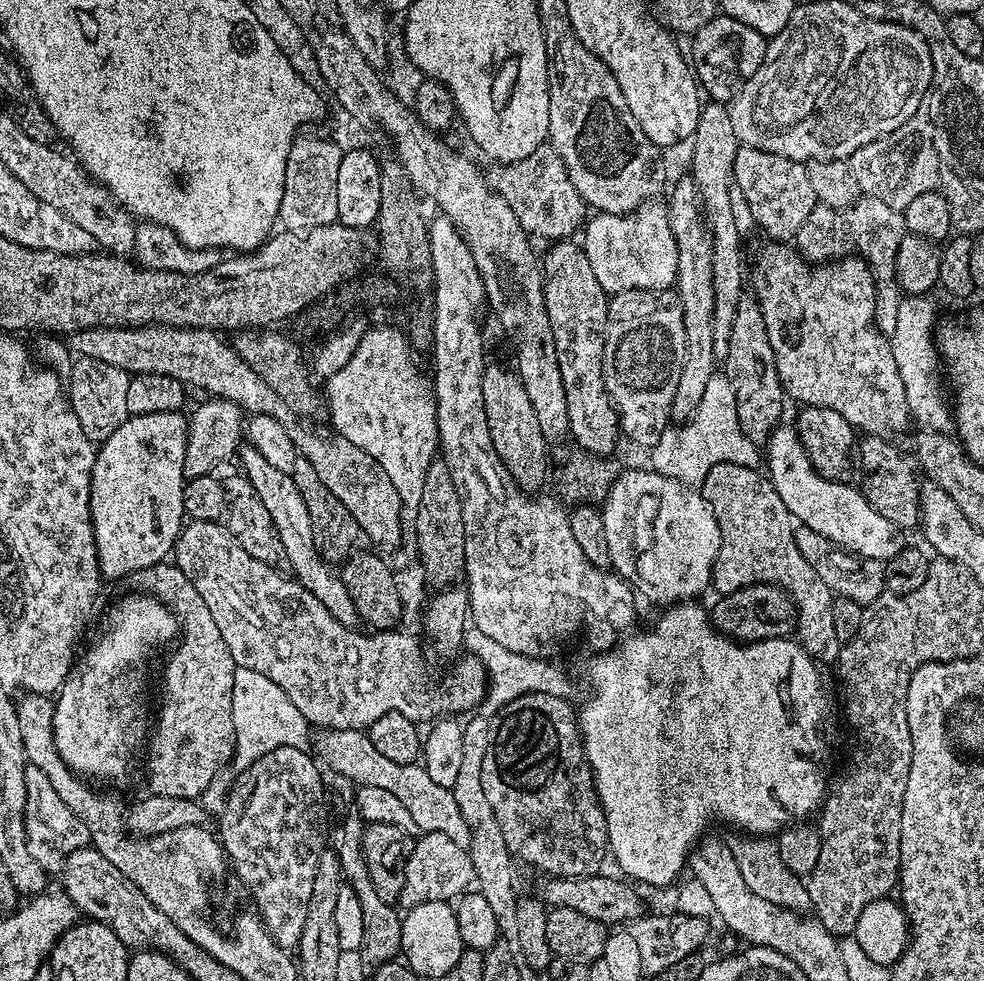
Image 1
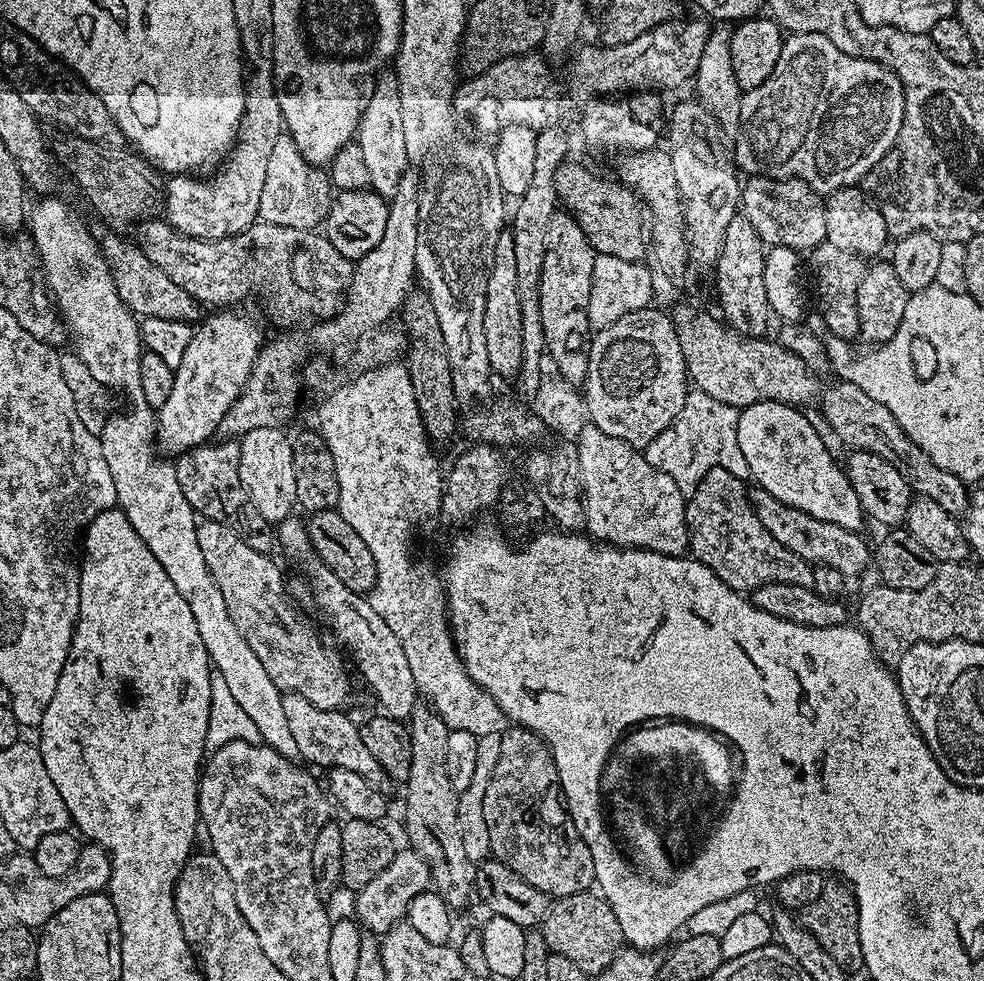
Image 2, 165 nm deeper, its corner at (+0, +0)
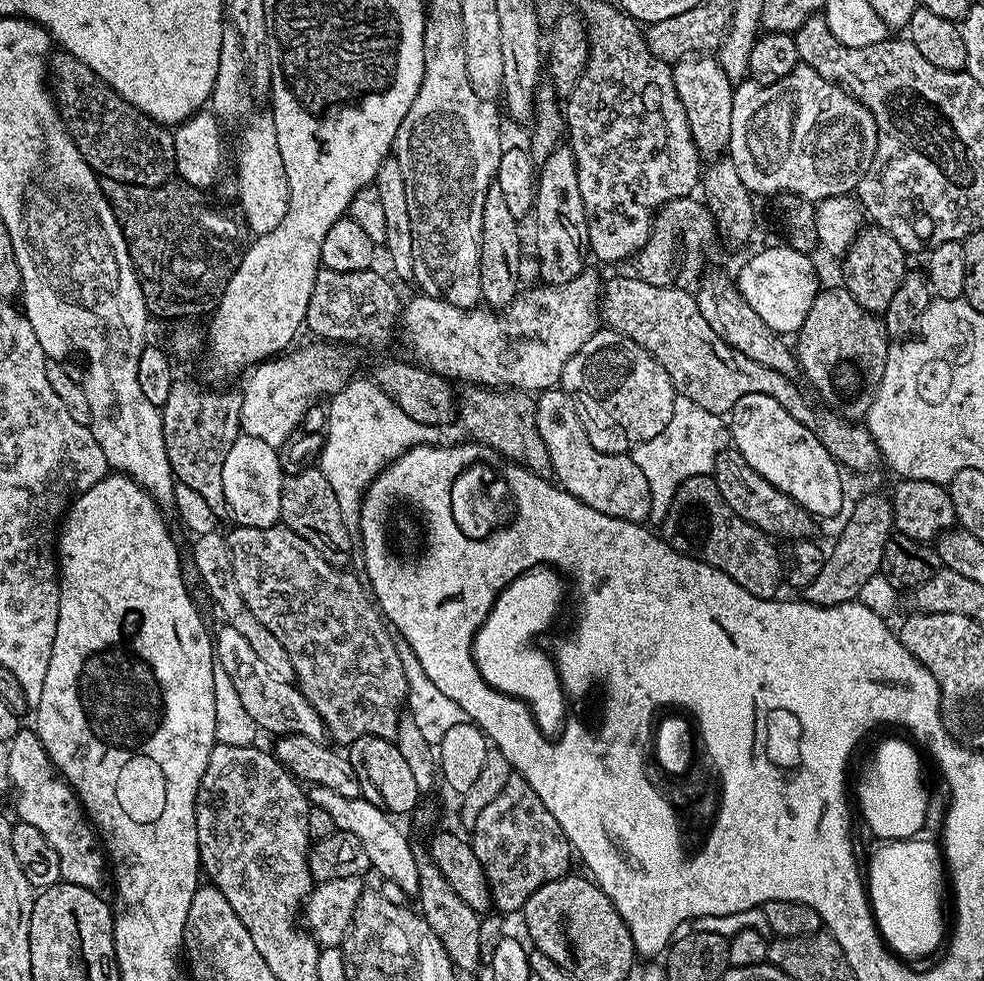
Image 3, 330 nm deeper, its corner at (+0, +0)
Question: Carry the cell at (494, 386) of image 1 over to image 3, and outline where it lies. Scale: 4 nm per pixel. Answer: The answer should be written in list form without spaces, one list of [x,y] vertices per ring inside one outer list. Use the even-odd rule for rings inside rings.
[[[495,183],[488,188],[486,202],[482,202],[482,238],[480,239],[480,299],[493,310],[503,310],[508,303],[521,291],[520,284],[520,228],[521,221],[514,218],[514,213],[508,208],[508,203],[502,195],[502,190]]]

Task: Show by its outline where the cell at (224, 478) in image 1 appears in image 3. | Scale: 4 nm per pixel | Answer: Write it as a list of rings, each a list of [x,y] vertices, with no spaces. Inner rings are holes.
[[[173,383],[170,398],[161,411],[165,430],[165,448],[175,479],[206,498],[207,505],[217,514],[225,511],[222,468],[226,454],[240,436],[240,392],[212,390],[207,392],[196,384]]]

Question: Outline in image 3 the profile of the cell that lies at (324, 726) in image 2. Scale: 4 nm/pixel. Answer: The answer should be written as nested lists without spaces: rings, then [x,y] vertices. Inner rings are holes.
[[[226,622],[221,623],[221,628],[214,632],[214,659],[222,666],[222,670],[226,670],[226,674],[230,674],[230,682],[234,682],[234,690],[238,690],[238,698],[242,706],[246,706],[246,714],[254,718],[257,729],[276,732],[277,737],[294,735],[318,741],[325,739],[322,718],[301,694],[299,687],[270,674],[262,658],[254,654],[250,642],[246,642],[246,638],[242,638],[242,634],[238,634],[238,630]]]

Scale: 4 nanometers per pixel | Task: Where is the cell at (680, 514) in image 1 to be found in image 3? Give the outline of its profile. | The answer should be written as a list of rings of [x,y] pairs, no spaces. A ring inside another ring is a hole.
[[[549,390],[539,393],[535,401],[537,430],[549,451],[550,472],[553,477],[557,476],[559,487],[586,502],[586,506],[610,514],[610,518],[644,524],[650,514],[650,486],[646,483],[646,474],[638,470],[631,455],[596,449],[588,437],[585,421],[567,392]]]

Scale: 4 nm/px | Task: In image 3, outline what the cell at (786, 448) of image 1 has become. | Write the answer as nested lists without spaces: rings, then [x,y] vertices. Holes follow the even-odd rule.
[[[746,394],[746,398],[738,398],[730,413],[730,440],[736,451],[742,454],[744,461],[754,470],[758,470],[758,474],[762,474],[762,478],[766,478],[770,486],[782,490],[782,494],[789,496],[812,516],[823,518],[836,516],[840,511],[845,511],[844,480],[840,477],[841,465],[829,454],[826,446],[822,446],[815,432],[798,422],[798,418],[794,418],[783,406],[774,402],[774,398],[766,394]]]

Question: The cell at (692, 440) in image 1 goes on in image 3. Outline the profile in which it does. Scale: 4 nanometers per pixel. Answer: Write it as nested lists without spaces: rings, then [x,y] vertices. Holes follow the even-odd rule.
[[[677,395],[674,414],[670,414],[670,422],[666,422],[666,430],[636,445],[630,453],[638,470],[646,474],[646,483],[650,486],[648,520],[653,525],[660,524],[663,520],[665,523],[669,519],[678,486],[682,486],[682,482],[695,476],[709,475],[715,469],[718,454],[729,447],[729,444],[730,428],[721,413],[702,410],[698,402],[690,402],[690,398]]]

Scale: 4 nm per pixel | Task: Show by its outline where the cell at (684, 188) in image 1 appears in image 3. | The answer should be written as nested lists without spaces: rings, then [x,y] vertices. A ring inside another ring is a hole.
[[[693,54],[672,64],[674,90],[686,110],[686,122],[696,143],[696,149],[704,158],[719,158],[728,151],[730,142],[730,114],[734,82],[726,78],[726,70],[712,54]]]

